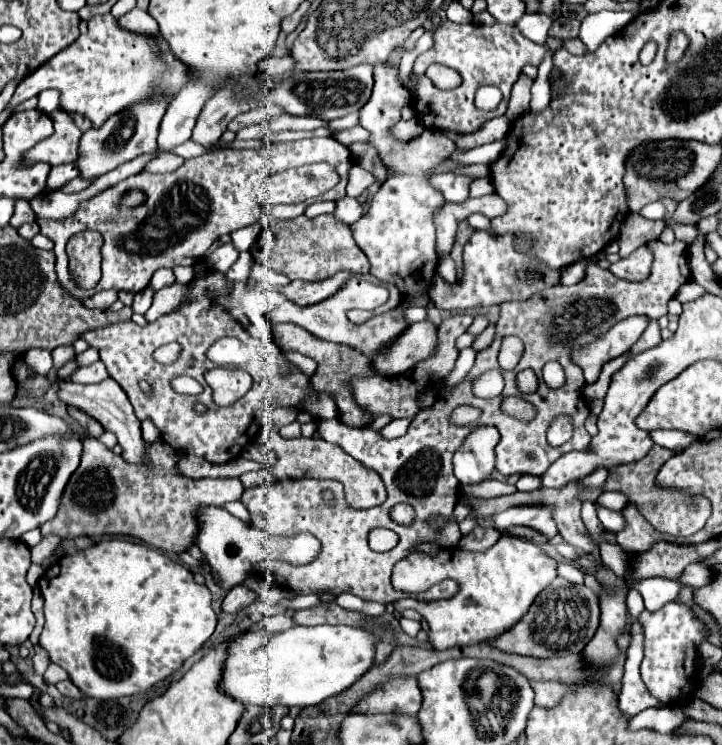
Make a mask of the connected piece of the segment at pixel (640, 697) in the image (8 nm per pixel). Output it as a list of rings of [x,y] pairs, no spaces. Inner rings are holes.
[[[632,621],[630,625],[632,643],[626,653],[624,663],[624,677],[622,677],[622,689],[620,689],[620,709],[634,717],[640,711],[648,707],[658,707],[660,703],[654,701],[654,697],[648,693],[644,681],[640,679],[640,663],[642,663],[642,631],[638,629],[638,623]]]

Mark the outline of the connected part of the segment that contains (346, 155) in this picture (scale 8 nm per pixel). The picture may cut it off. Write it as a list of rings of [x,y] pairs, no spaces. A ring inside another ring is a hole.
[[[314,137],[314,139],[302,139],[302,141],[290,141],[290,143],[274,143],[274,145],[262,145],[260,149],[222,149],[222,151],[212,151],[194,159],[184,161],[184,165],[180,169],[176,169],[174,173],[166,173],[166,175],[154,175],[148,171],[140,171],[138,175],[132,175],[116,185],[112,185],[110,189],[94,195],[88,201],[82,201],[78,205],[78,209],[74,211],[72,217],[66,219],[38,219],[38,227],[40,233],[46,235],[52,243],[54,243],[54,253],[58,257],[56,261],[56,271],[58,271],[58,279],[64,285],[64,289],[68,293],[72,293],[76,299],[86,299],[92,297],[94,293],[102,291],[102,289],[114,289],[114,291],[130,291],[130,293],[138,293],[142,289],[148,287],[152,273],[160,267],[176,267],[176,265],[184,265],[184,259],[202,259],[208,251],[208,247],[224,233],[232,233],[236,229],[248,227],[252,223],[256,223],[264,209],[256,203],[256,199],[252,197],[252,187],[260,185],[266,177],[292,169],[292,167],[302,167],[302,165],[310,165],[310,163],[320,163],[326,161],[330,163],[336,173],[340,175],[340,181],[336,187],[332,187],[328,193],[316,197],[314,201],[340,201],[342,197],[346,197],[346,175],[348,169],[354,165],[352,161],[352,153],[348,147],[340,145],[336,139],[332,137]],[[130,189],[140,189],[146,193],[146,203],[142,203],[140,207],[134,209],[122,209],[118,205],[120,197],[130,191]],[[78,231],[98,231],[104,237],[104,245],[102,245],[102,279],[98,281],[98,285],[94,289],[82,289],[76,285],[76,281],[72,279],[70,271],[68,271],[68,255],[66,255],[66,243],[68,239],[78,233]]]

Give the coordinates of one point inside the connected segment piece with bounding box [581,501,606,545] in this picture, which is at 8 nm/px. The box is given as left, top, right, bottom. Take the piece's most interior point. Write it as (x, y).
(589, 514)

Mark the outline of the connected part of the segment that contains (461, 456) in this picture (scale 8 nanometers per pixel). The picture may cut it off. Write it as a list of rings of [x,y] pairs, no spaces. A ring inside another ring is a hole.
[[[496,427],[472,429],[460,449],[454,453],[454,475],[462,485],[490,479],[494,471],[494,447],[500,441]]]

